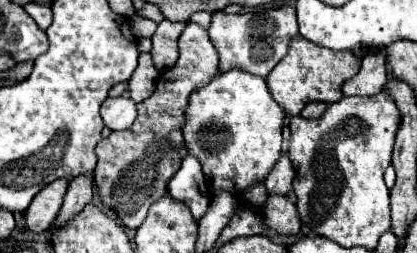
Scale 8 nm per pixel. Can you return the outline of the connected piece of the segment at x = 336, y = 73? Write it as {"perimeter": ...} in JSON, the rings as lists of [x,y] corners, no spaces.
{"perimeter":[[[295,35],[289,43],[287,55],[267,75],[267,87],[285,113],[299,115],[307,103],[313,101],[337,103],[339,99],[343,99],[341,91],[343,83],[355,77],[359,69],[361,69],[361,59],[355,57],[351,51],[329,51],[303,39],[301,35]]]}

